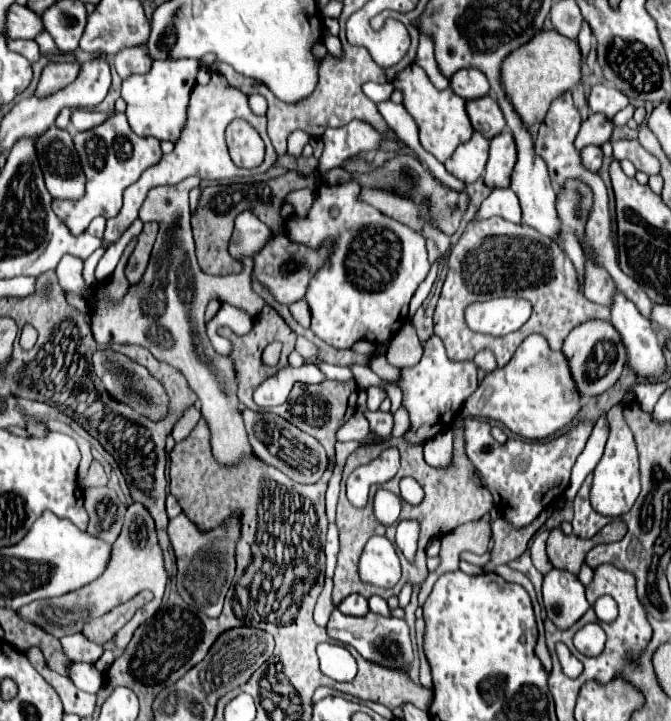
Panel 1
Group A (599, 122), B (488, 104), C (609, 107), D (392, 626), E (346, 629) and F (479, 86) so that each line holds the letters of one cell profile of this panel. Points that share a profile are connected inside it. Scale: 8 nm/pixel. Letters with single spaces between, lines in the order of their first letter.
A
B
C
D E
F

